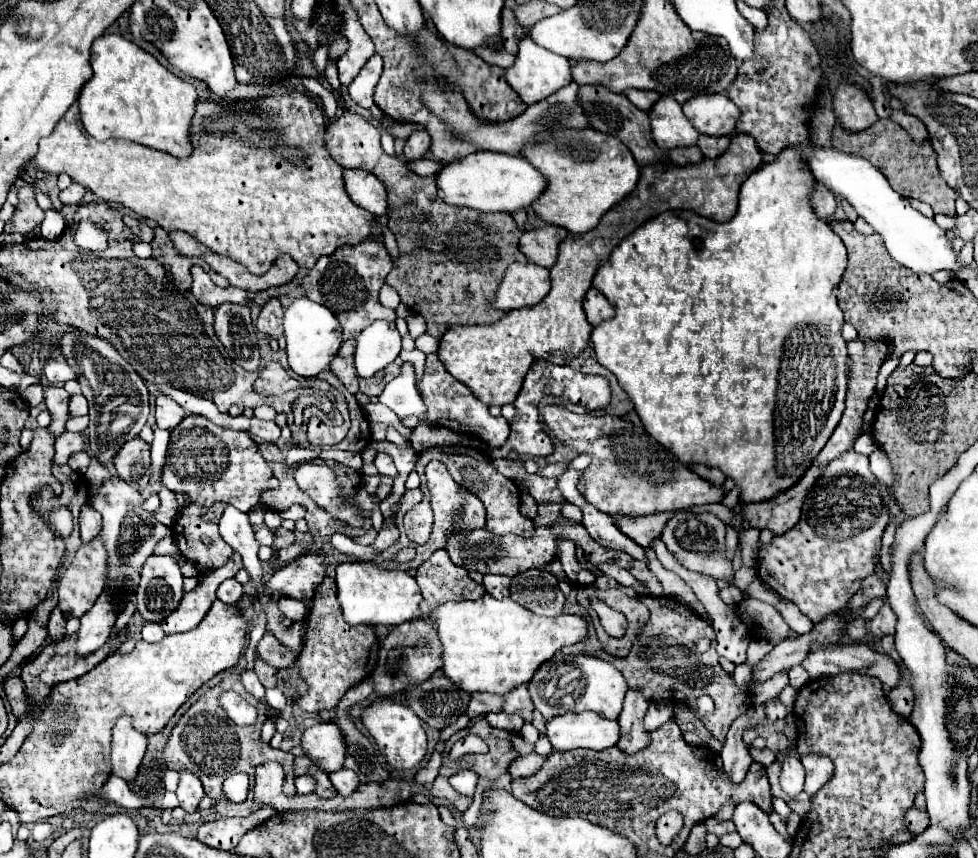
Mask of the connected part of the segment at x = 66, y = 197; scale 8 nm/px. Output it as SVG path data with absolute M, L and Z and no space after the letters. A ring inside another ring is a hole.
M70 184L66 190L62 190L62 192L58 194L58 198L60 198L60 202L66 204L66 206L80 206L84 194L86 194L86 190L84 190L82 186Z

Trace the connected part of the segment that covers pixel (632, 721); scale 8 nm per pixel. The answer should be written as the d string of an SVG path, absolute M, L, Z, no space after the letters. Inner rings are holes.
M628 688L624 696L624 708L618 718L620 724L620 740L618 748L624 752L638 752L650 740L648 732L642 728L642 718L648 710L648 700L644 698L640 688Z

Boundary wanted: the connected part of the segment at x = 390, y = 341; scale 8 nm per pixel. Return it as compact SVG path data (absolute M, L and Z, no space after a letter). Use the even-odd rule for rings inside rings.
M376 320L366 326L354 348L354 368L358 378L372 378L374 372L386 368L400 354L400 332L394 322Z

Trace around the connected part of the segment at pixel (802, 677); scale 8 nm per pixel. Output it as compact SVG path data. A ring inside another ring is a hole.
M794 666L788 670L789 685L791 685L795 690L800 690L808 680L808 672L802 668L802 666Z

